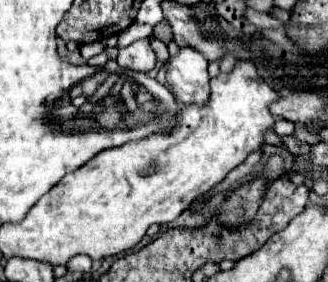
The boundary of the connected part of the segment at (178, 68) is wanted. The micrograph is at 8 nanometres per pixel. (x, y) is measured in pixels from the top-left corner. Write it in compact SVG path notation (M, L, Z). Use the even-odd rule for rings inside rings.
M180 49L168 63L166 81L184 105L204 105L210 99L208 61L194 49Z

